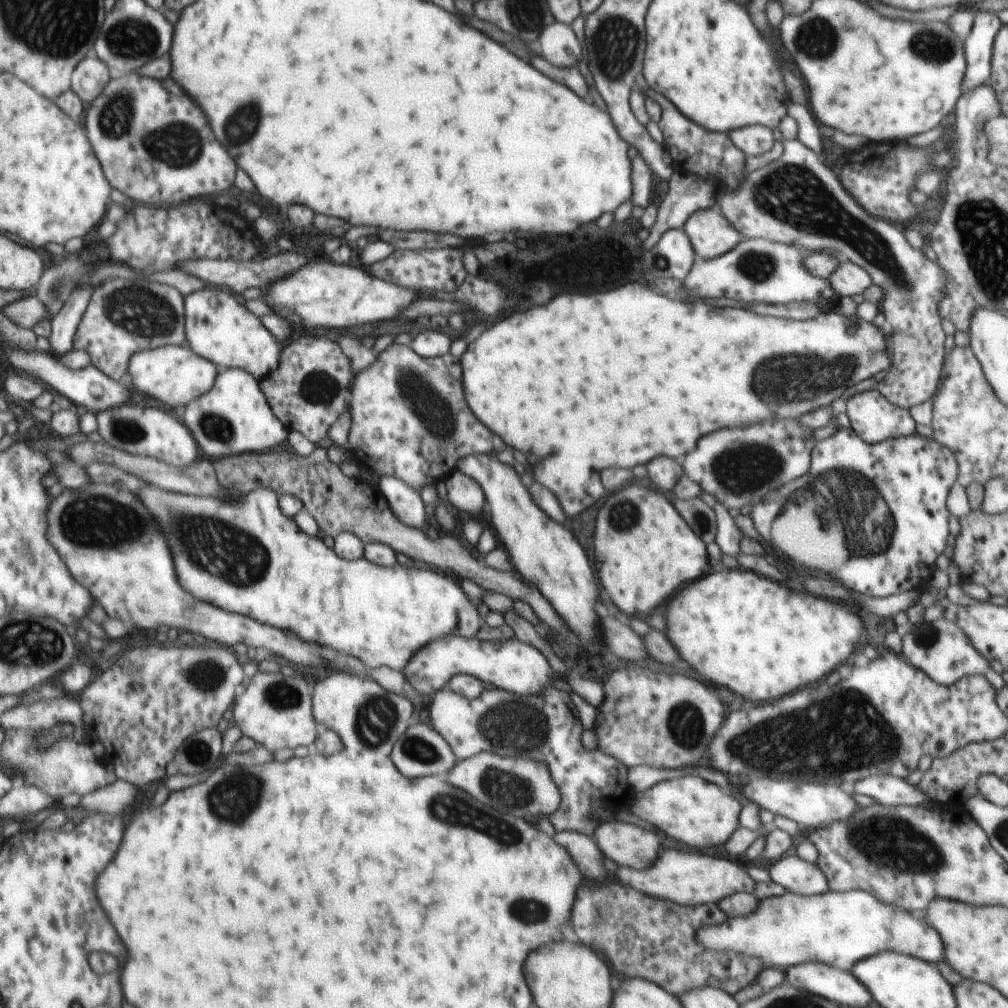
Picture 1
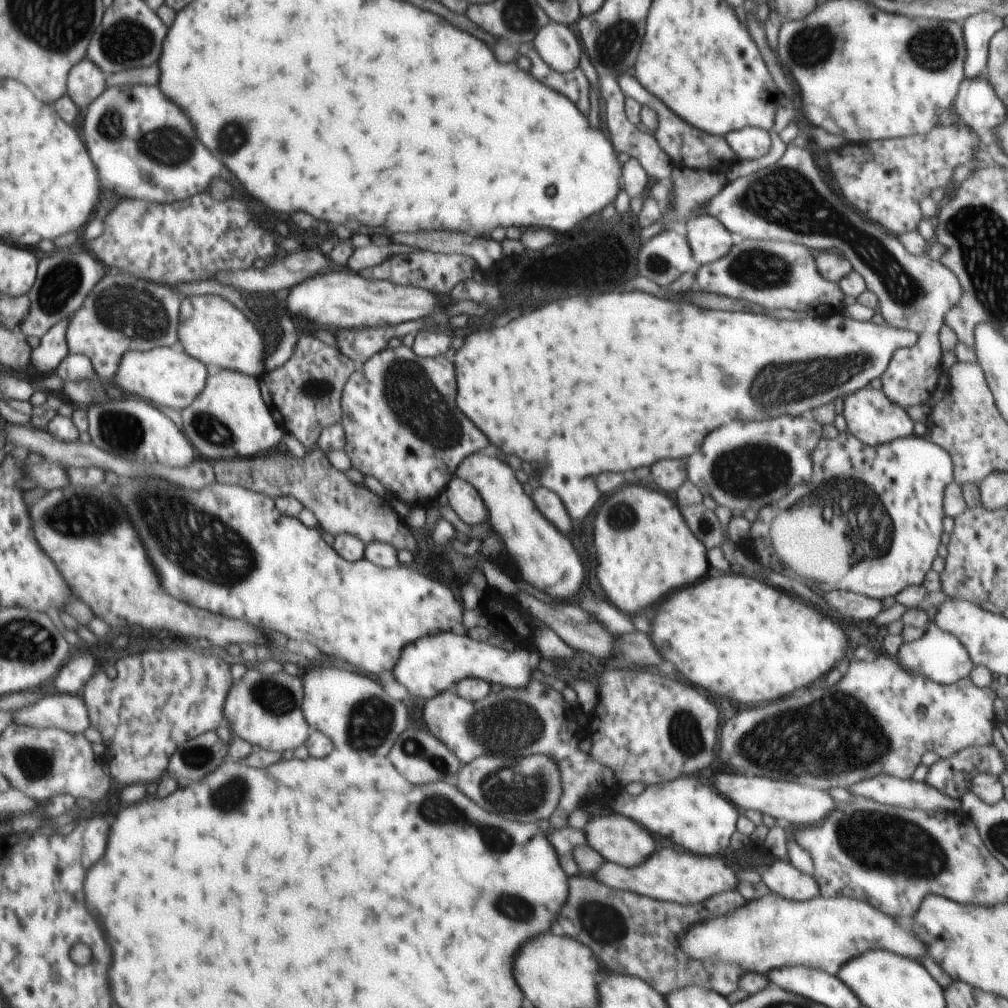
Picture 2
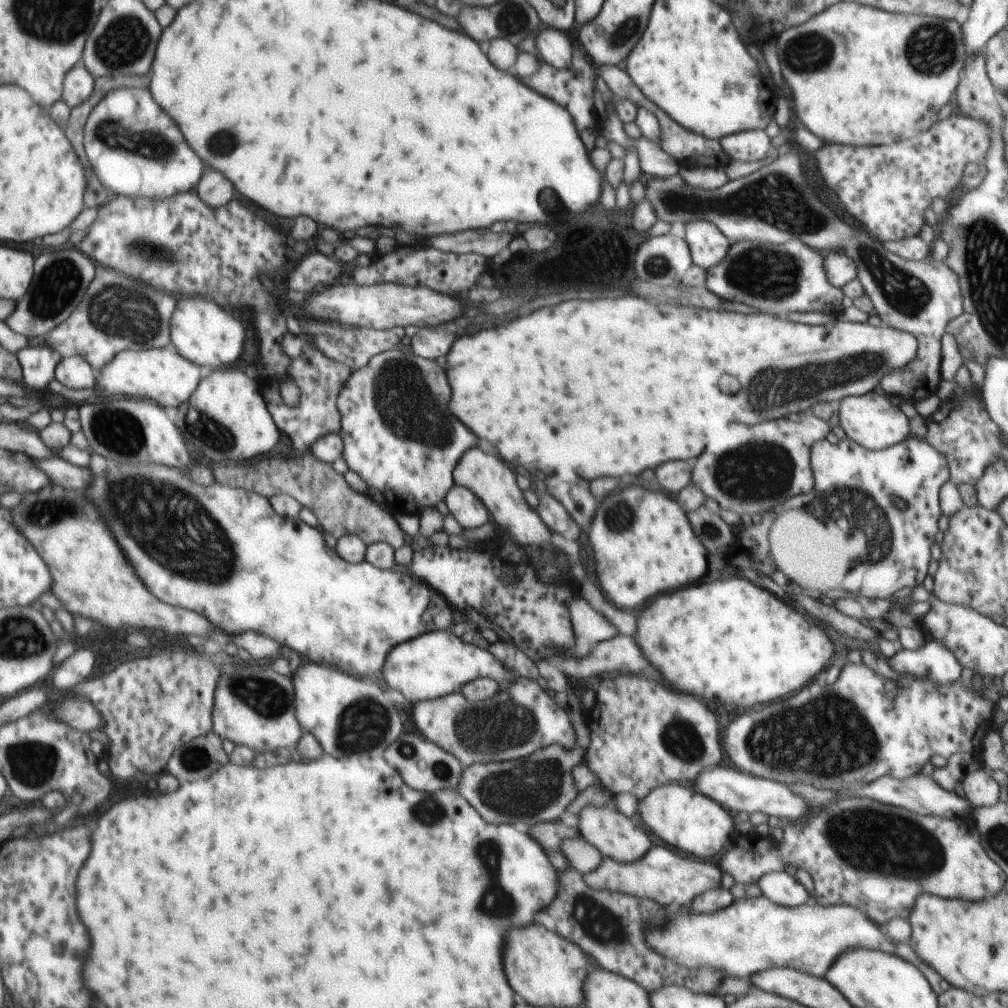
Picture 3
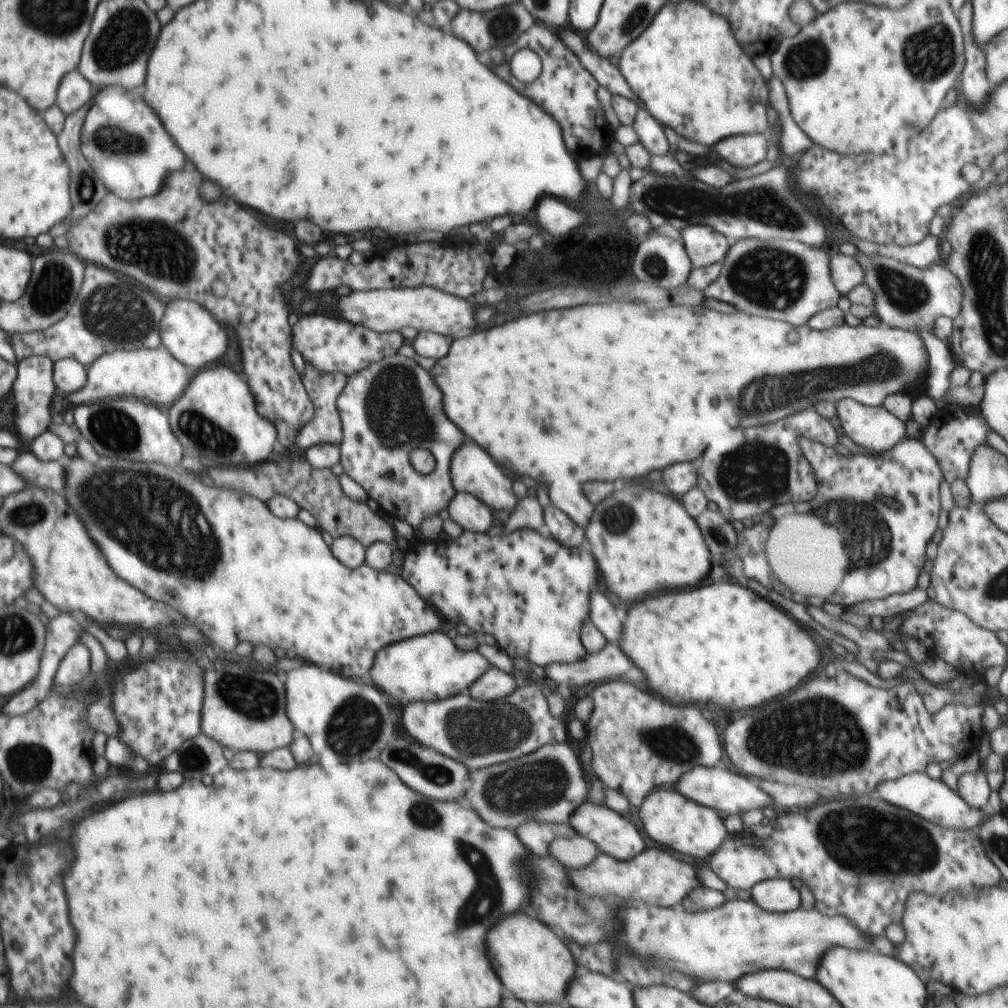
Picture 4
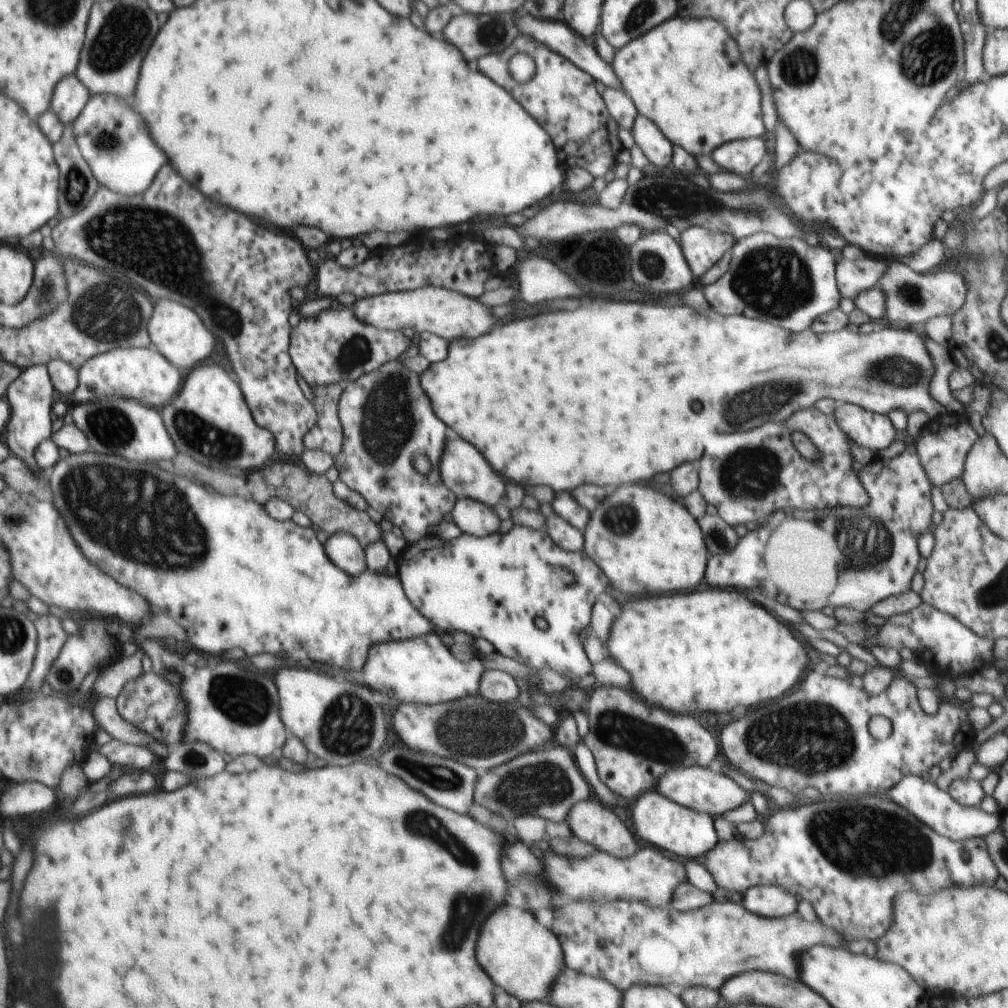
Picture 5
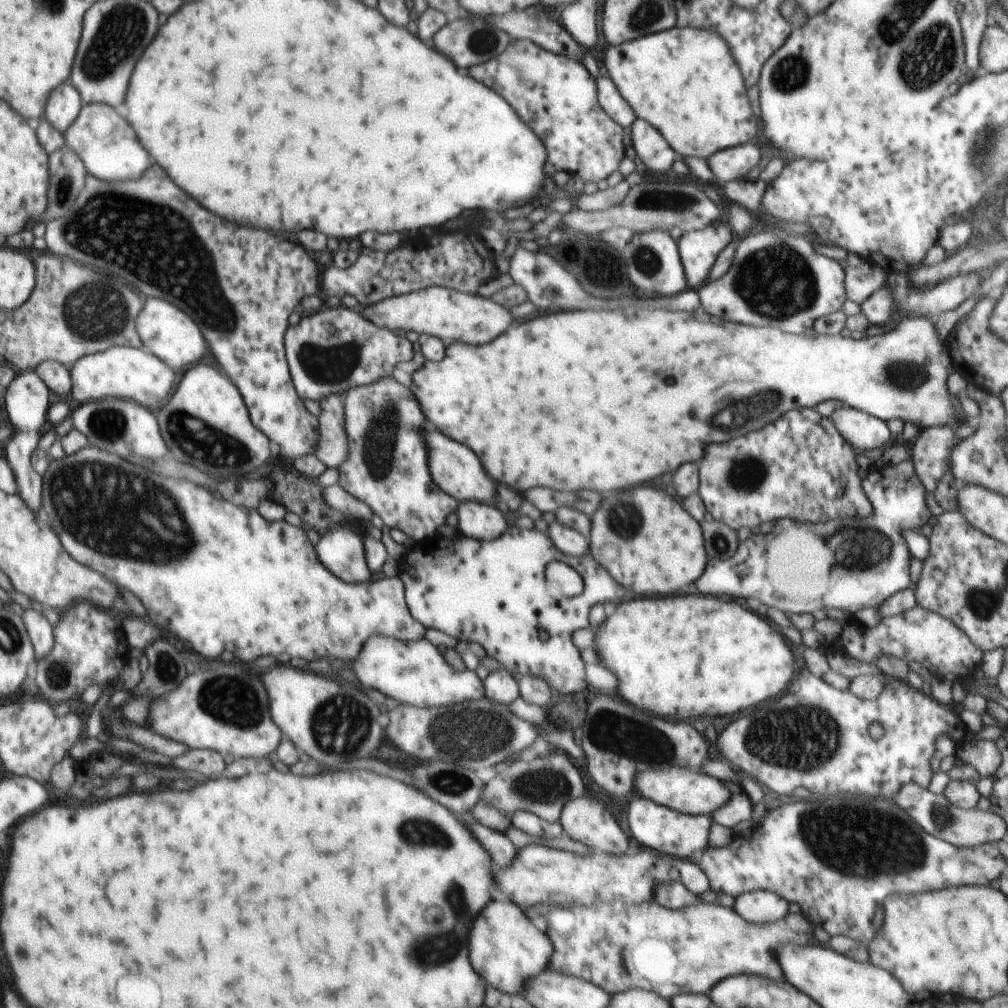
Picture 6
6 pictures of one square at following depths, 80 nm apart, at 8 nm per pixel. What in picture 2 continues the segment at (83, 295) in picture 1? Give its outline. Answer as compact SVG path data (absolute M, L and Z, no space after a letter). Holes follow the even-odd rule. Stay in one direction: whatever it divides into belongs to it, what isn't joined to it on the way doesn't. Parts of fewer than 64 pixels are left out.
M65 319L52 326L40 339L40 344L31 350L29 362L38 375L50 376L62 359L69 354L65 341L65 330L69 320Z

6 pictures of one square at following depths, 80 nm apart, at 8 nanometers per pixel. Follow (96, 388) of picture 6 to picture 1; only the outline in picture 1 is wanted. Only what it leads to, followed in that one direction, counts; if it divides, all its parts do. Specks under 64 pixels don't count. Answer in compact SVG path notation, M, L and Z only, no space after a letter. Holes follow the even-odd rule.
M186 344L162 345L155 349L148 349L134 353L128 361L127 374L130 385L136 392L148 394L154 400L162 400L171 406L172 410L179 410L195 398L208 392L214 384L216 375L215 364L197 355Z

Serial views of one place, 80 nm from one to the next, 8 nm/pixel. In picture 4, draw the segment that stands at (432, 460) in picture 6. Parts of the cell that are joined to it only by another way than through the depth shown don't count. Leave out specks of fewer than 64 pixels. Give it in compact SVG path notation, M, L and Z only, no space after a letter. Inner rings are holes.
M472 439L466 440L454 451L450 459L450 480L458 493L470 493L479 501L496 510L512 510L516 506L516 498L512 492L514 480L504 474L504 470L492 460L486 451Z

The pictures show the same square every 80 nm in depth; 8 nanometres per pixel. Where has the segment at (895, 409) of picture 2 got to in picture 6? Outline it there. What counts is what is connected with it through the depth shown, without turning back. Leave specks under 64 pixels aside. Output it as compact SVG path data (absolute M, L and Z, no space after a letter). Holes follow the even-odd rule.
M844 406L836 409L828 418L856 452L884 449L890 445L891 434L886 421L871 414Z

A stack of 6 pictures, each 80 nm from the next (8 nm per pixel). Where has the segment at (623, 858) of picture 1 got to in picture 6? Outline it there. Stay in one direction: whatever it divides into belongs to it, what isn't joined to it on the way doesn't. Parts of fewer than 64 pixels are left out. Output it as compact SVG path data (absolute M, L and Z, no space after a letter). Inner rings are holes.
M572 798L563 806L558 822L562 825L563 832L572 840L589 846L594 852L624 855L630 844L628 836L612 818L612 814L594 798Z

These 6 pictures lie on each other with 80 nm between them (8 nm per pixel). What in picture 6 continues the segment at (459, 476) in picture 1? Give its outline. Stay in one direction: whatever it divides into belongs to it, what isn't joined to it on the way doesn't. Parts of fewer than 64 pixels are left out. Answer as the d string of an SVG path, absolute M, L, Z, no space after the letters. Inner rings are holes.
M461 502L456 510L458 512L458 530L476 540L494 540L506 528L506 512L498 503Z

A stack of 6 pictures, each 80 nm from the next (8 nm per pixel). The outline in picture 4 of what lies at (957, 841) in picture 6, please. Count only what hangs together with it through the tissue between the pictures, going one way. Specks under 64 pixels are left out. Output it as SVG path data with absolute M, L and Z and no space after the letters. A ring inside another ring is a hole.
M924 771L912 773L893 781L888 781L878 786L878 796L890 804L906 809L920 818L929 820L945 829L974 830L980 827L989 816L986 809L977 809L964 802L956 791L952 791L941 780L934 780Z

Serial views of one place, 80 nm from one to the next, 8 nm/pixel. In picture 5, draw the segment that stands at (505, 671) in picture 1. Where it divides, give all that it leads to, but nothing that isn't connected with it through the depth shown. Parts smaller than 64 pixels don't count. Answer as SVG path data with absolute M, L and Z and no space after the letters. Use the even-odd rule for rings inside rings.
M426 634L414 640L380 642L380 646L372 646L361 678L370 690L384 692L400 703L435 705L478 695L484 671L480 658L474 656L467 662L459 662L436 634Z

